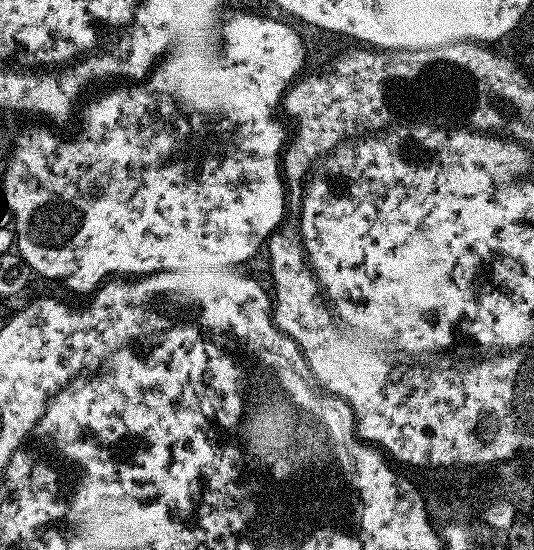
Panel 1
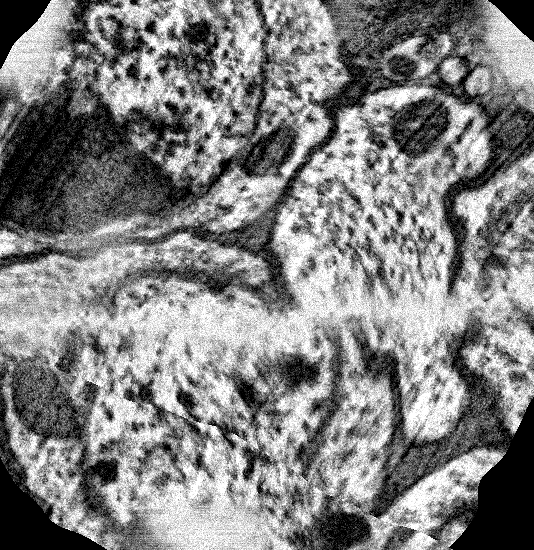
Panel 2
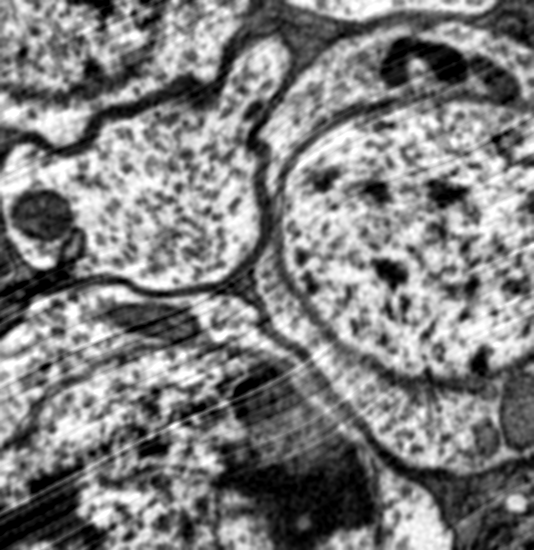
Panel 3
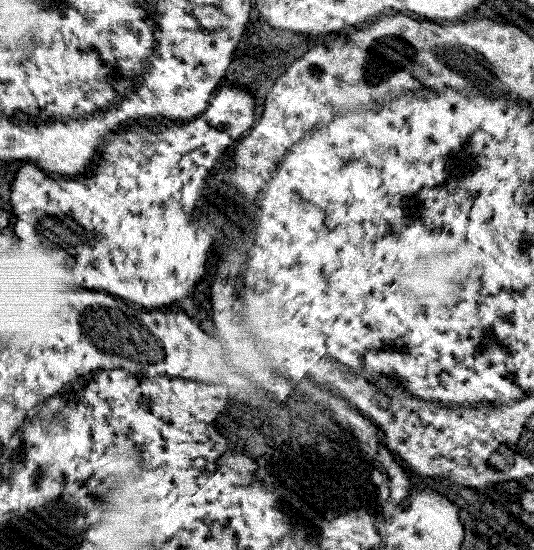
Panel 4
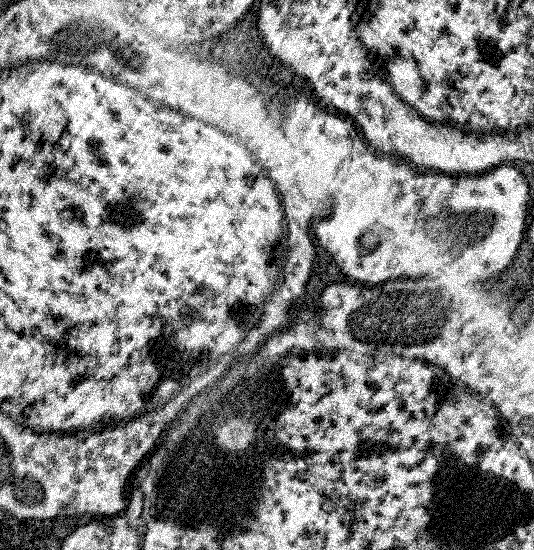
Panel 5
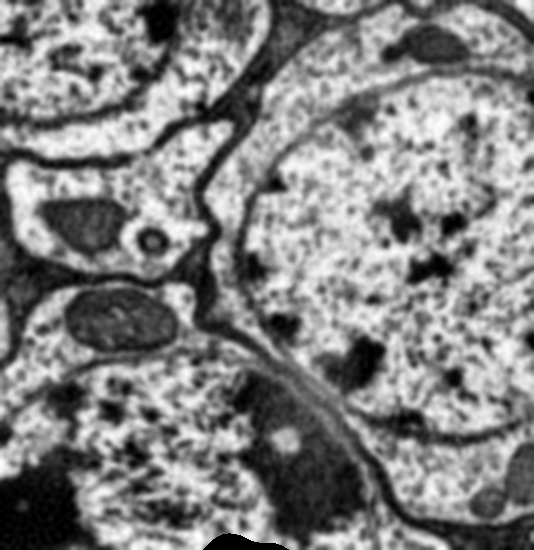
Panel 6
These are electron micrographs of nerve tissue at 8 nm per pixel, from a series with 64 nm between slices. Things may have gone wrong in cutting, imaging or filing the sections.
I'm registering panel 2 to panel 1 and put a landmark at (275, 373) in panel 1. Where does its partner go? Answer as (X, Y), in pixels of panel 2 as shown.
(148, 214)

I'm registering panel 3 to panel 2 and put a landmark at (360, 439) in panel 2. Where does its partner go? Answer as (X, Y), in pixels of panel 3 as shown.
(321, 92)

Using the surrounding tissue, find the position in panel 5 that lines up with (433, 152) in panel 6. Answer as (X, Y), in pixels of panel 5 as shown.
(92, 142)

